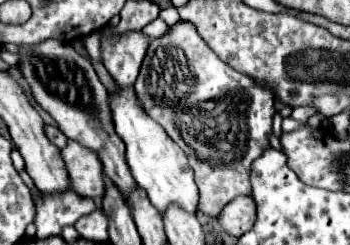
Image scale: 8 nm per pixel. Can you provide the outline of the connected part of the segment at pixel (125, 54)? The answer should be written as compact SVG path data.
M127 33L115 39L101 39L101 59L119 87L131 87L147 51L149 39L139 33Z

